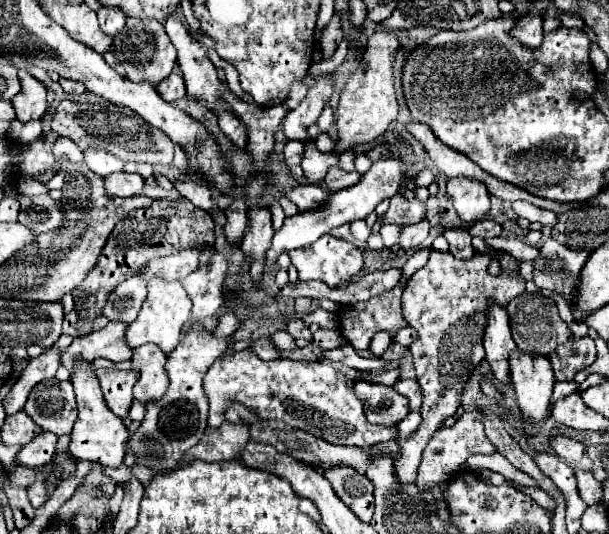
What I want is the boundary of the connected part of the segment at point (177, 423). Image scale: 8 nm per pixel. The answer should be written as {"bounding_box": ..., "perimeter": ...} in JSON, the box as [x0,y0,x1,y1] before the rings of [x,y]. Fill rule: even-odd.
{"bounding_box":[126,322,228,472],"perimeter":[[[194,322],[180,344],[168,354],[166,372],[170,378],[168,392],[160,402],[152,402],[152,406],[146,406],[146,418],[136,434],[130,436],[126,442],[128,450],[136,450],[136,456],[140,458],[140,466],[152,468],[156,472],[160,470],[172,470],[178,460],[184,456],[186,450],[198,444],[200,436],[206,430],[206,418],[208,418],[208,398],[202,388],[202,380],[212,366],[216,358],[224,354],[228,348],[226,338],[216,338],[210,330],[206,330],[202,324]]]}

